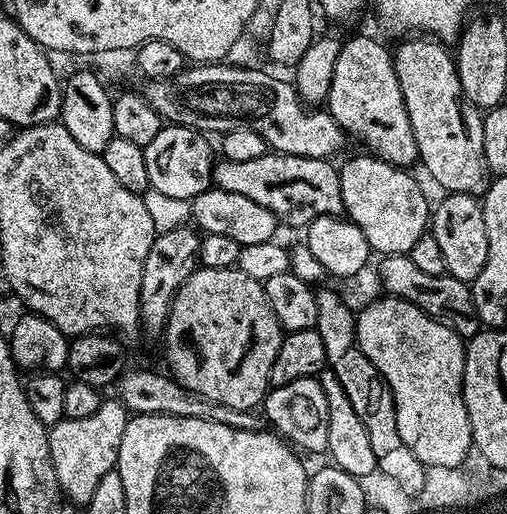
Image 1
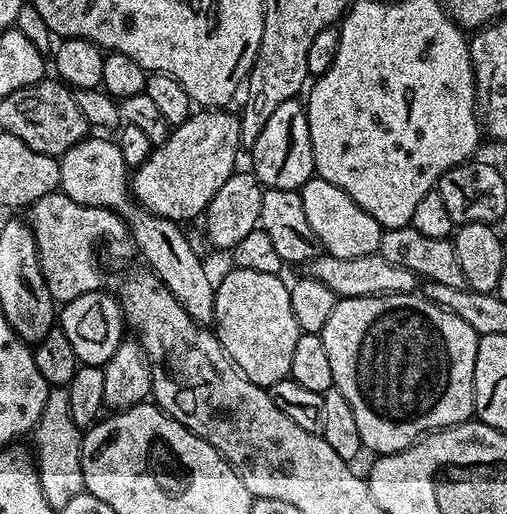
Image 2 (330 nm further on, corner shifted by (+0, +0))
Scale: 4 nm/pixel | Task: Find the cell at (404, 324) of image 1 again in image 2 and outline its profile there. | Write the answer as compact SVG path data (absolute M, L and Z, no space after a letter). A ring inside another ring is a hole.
M396 292L393 296L363 296L362 298L337 299L334 310L326 322L323 330L326 342L326 354L330 357L330 367L334 369L334 387L350 402L350 410L354 410L354 422L358 422L360 443L372 454L387 454L400 452L409 448L422 436L435 432L441 428L452 428L456 424L463 424L474 416L476 403L474 402L474 362L478 354L478 335L456 313L449 312L442 305L430 301L423 294L409 294Z

